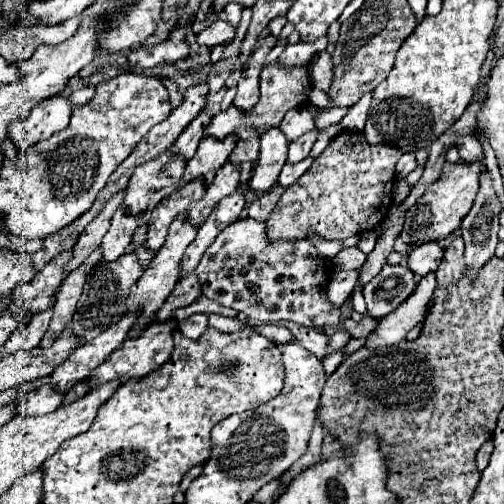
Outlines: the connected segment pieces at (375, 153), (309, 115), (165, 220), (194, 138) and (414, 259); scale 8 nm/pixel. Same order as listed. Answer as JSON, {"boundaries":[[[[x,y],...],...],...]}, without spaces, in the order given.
{"boundaries":[[[[341,132],[311,168],[289,186],[265,220],[267,240],[299,240],[315,232],[323,240],[345,240],[375,228],[387,218],[391,190],[395,184],[395,164],[403,152],[389,146],[367,144],[361,132]]],[[[295,108],[295,110],[289,110],[281,124],[279,124],[281,132],[285,134],[285,138],[291,142],[295,140],[297,136],[301,136],[303,132],[309,132],[315,128],[313,124],[313,110],[307,110],[307,108]]],[[[197,178],[185,184],[181,189],[166,196],[153,210],[147,230],[147,248],[151,252],[157,252],[161,244],[165,242],[169,224],[183,214],[195,200],[199,200],[206,192],[207,185],[203,184],[203,178]]],[[[201,112],[183,132],[181,136],[177,138],[177,142],[171,146],[171,150],[175,152],[175,156],[183,158],[185,162],[189,162],[193,156],[195,156],[195,150],[201,142],[201,136],[203,136],[203,128],[209,124],[209,120],[213,118],[213,114],[209,112]]],[[[425,242],[421,246],[415,246],[409,252],[409,270],[417,276],[425,276],[427,272],[437,270],[437,264],[441,260],[443,248],[437,242]]]]}

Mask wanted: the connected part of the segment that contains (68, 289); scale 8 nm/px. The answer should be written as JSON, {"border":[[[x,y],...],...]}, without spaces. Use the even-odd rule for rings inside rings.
{"border":[[[95,250],[89,260],[85,260],[77,270],[69,272],[65,276],[65,280],[61,282],[57,294],[55,294],[55,306],[53,306],[53,318],[51,318],[51,324],[49,324],[49,330],[45,332],[39,348],[49,348],[55,338],[67,328],[71,316],[73,316],[73,308],[81,296],[81,290],[83,290],[83,284],[85,284],[85,278],[89,274],[89,270],[93,268],[93,264],[97,264],[101,260],[101,252]]]}

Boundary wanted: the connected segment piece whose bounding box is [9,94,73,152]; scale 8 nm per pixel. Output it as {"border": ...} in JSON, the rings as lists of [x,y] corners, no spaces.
{"border":[[[51,96],[47,100],[41,100],[27,118],[15,120],[9,128],[11,138],[15,140],[17,148],[21,152],[27,152],[31,144],[37,140],[45,140],[53,136],[53,132],[59,132],[67,128],[71,120],[71,100],[69,96]]]}

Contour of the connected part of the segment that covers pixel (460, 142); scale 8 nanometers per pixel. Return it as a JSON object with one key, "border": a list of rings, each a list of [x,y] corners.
{"border":[[[461,136],[455,140],[455,146],[459,148],[459,154],[461,154],[461,160],[465,162],[481,162],[483,160],[483,146],[479,142],[477,136]]]}

